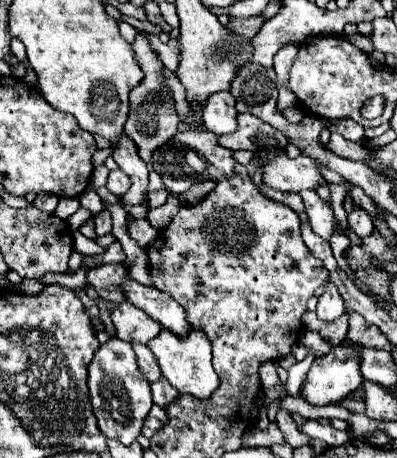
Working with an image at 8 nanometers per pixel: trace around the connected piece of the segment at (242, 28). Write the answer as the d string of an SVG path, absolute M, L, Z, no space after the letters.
M255 16L255 18L242 20L241 18L229 18L229 22L225 24L225 28L227 28L227 30L231 30L231 32L235 32L235 34L239 34L239 36L253 38L253 36L259 32L261 24L263 24L261 16Z

